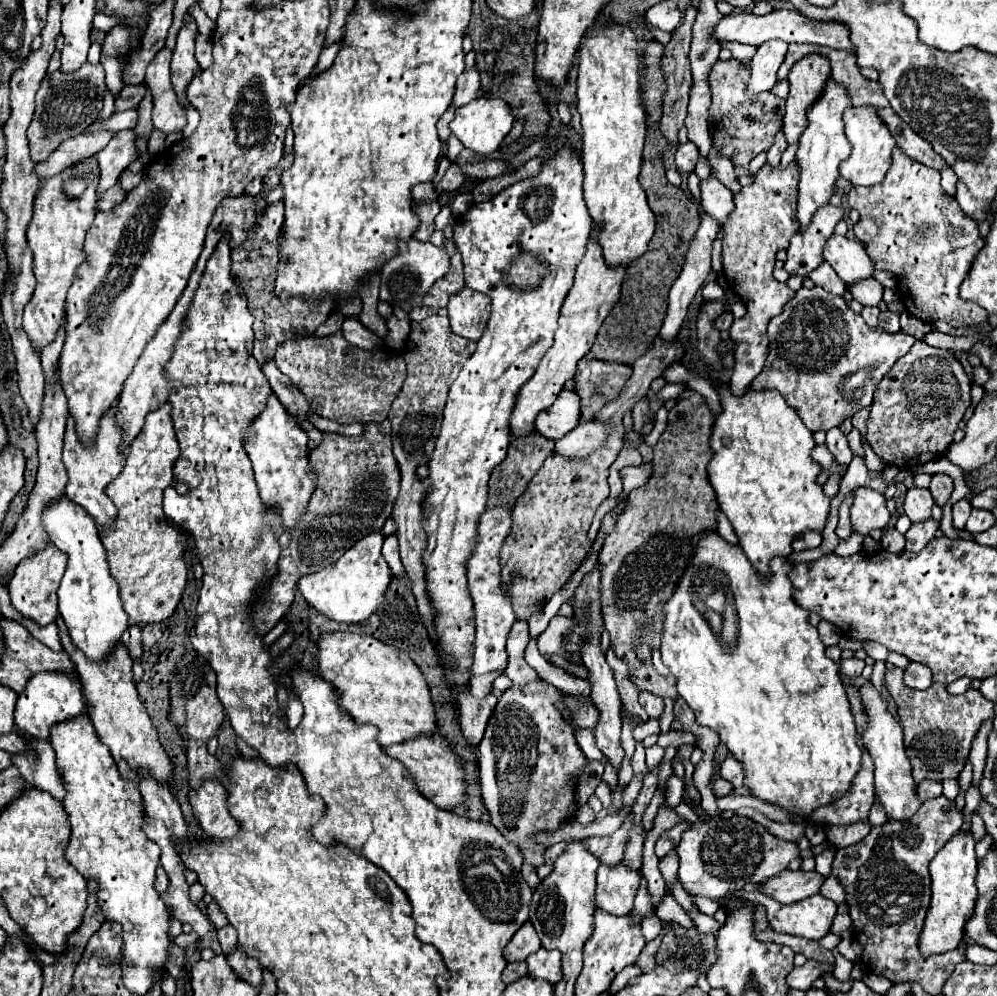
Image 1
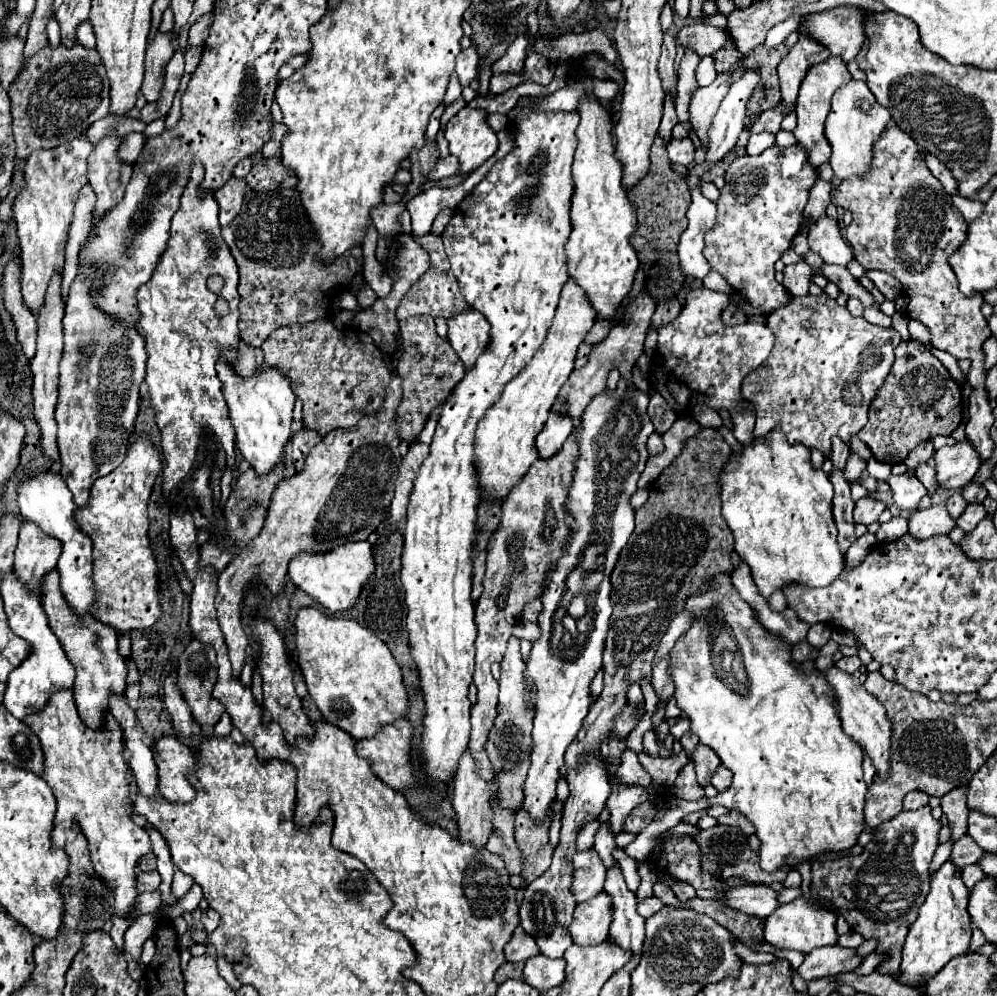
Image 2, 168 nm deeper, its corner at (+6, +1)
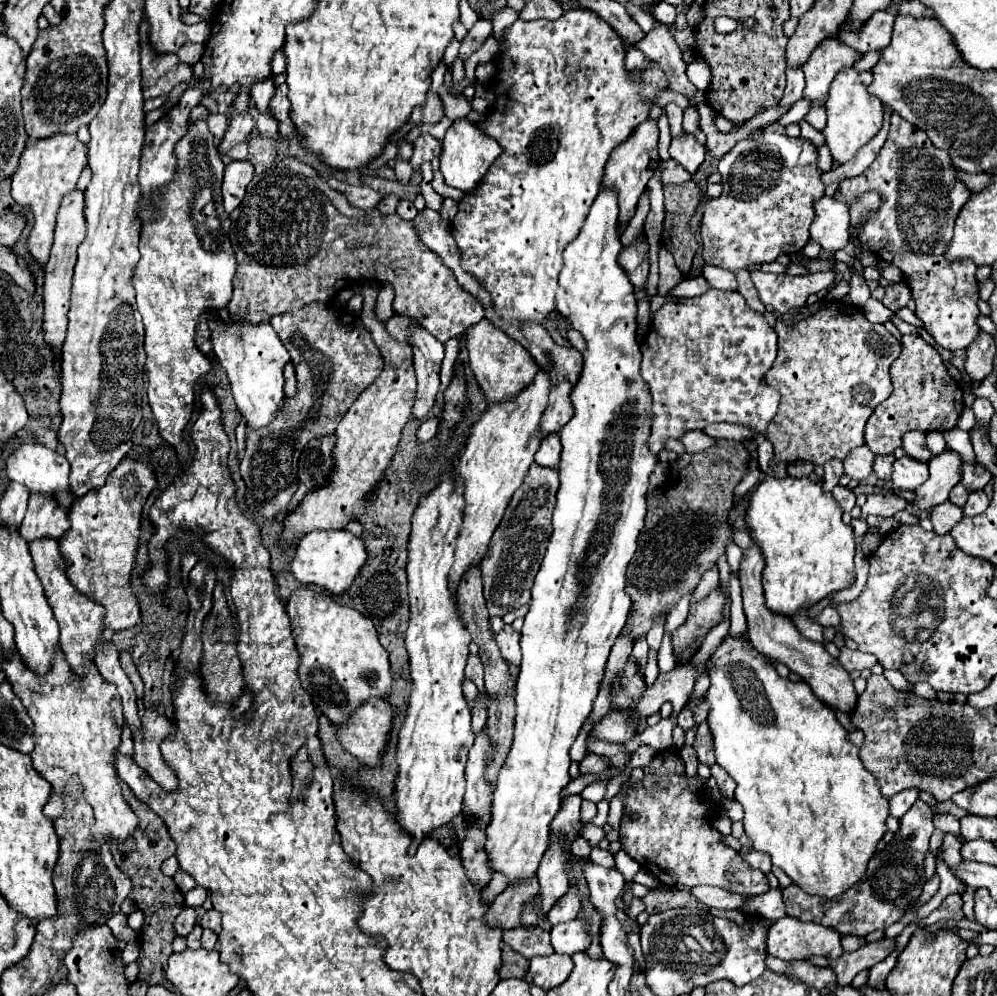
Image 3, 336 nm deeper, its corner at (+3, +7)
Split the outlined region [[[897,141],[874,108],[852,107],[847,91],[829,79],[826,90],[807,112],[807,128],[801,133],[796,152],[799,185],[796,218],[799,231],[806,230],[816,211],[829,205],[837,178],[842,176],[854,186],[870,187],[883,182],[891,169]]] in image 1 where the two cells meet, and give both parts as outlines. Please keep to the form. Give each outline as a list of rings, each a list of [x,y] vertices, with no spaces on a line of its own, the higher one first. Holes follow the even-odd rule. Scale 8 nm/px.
[[[829,79],[826,90],[807,112],[807,128],[801,133],[796,152],[799,167],[799,185],[796,218],[799,231],[806,230],[815,217],[816,211],[829,205],[835,182],[840,177],[839,165],[851,156],[851,144],[844,133],[843,114],[852,107],[847,91]]]
[[[849,107],[843,114],[844,133],[850,142],[851,156],[839,165],[840,176],[849,180],[854,186],[870,187],[883,182],[885,175],[891,169],[892,155],[897,147],[897,141],[892,136],[887,125],[881,122],[874,108]]]

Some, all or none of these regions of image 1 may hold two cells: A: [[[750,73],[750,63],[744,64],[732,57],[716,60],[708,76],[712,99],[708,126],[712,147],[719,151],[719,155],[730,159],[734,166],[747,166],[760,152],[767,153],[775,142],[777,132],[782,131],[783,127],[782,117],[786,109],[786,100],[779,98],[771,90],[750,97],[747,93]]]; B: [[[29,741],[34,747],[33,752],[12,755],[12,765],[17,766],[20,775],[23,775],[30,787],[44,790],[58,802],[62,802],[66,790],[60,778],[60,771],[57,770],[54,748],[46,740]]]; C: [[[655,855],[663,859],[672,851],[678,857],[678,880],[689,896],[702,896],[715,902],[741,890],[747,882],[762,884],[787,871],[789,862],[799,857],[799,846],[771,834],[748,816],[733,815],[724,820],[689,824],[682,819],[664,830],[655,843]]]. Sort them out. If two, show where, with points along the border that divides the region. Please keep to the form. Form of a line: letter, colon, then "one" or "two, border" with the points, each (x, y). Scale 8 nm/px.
A: one
B: one
C: two, border (691, 824), (683, 832), (673, 848), (674, 850)

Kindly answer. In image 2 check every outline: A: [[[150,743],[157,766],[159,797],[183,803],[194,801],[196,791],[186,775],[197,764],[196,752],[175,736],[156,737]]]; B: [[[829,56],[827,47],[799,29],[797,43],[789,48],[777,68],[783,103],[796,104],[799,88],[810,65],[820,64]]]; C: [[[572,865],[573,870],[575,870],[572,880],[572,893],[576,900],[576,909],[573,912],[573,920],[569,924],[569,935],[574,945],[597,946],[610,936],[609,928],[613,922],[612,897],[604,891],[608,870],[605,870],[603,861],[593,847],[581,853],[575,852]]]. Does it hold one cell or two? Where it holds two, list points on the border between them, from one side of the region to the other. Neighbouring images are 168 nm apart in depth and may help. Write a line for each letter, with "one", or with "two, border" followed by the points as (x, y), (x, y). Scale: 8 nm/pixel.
A: one
B: one
C: two, border (603, 891), (601, 890), (588, 900), (576, 904)

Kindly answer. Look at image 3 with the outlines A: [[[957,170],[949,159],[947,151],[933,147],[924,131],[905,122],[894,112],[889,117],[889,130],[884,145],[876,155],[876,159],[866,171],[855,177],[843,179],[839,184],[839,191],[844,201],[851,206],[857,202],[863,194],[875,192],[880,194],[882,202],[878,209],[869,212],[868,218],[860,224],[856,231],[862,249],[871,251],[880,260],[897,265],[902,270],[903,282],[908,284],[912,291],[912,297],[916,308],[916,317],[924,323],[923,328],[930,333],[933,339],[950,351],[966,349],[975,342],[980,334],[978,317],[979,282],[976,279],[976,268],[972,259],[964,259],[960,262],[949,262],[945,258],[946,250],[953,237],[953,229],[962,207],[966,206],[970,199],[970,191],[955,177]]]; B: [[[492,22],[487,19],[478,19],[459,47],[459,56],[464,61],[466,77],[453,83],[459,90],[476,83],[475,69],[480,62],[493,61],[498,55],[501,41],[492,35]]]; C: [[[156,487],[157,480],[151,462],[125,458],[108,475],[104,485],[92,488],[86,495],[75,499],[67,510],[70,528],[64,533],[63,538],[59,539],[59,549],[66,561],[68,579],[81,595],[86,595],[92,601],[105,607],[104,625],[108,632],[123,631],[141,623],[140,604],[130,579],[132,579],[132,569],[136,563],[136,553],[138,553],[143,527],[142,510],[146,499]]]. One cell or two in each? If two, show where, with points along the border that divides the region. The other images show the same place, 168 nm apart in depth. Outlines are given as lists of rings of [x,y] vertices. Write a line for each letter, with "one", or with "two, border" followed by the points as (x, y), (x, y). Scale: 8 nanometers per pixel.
A: one
B: two, border (491, 35), (478, 48), (464, 62)
C: one

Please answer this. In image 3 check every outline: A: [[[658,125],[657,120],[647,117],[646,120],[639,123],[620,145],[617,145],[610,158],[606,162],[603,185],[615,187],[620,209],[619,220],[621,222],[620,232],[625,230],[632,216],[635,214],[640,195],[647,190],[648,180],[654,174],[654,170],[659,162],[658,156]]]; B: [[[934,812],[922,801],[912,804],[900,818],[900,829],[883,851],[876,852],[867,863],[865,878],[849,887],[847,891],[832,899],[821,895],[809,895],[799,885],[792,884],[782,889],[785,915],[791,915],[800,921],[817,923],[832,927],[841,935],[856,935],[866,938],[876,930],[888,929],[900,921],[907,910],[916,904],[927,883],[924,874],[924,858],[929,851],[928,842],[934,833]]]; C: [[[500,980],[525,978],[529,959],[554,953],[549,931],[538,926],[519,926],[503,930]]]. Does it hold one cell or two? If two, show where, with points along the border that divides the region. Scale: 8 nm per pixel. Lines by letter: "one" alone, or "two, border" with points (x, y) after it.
A: one
B: one
C: two, border (503, 944), (508, 944), (528, 959)

